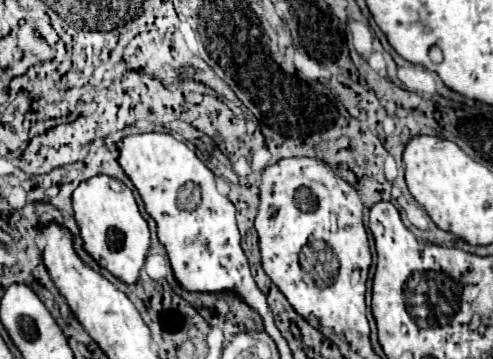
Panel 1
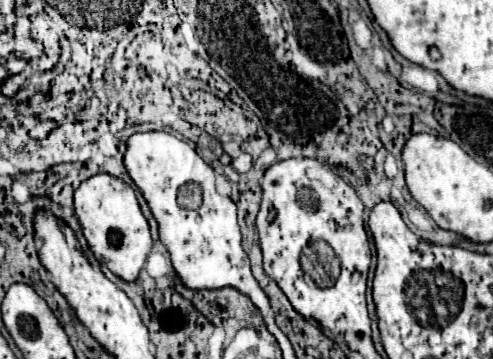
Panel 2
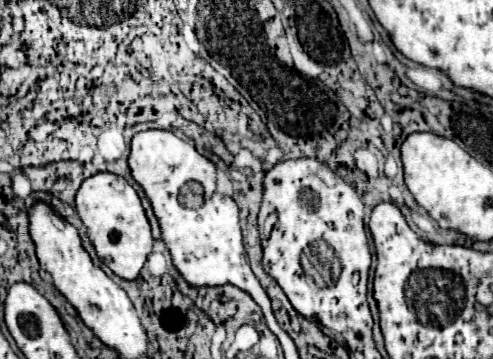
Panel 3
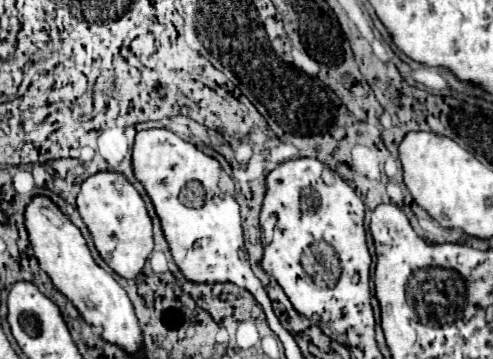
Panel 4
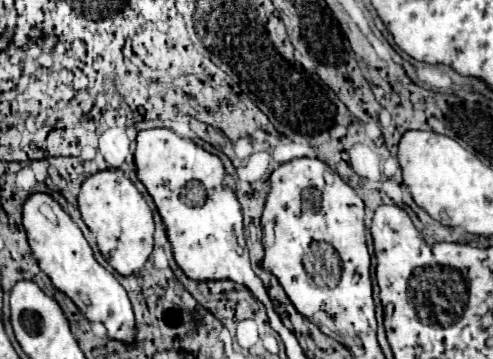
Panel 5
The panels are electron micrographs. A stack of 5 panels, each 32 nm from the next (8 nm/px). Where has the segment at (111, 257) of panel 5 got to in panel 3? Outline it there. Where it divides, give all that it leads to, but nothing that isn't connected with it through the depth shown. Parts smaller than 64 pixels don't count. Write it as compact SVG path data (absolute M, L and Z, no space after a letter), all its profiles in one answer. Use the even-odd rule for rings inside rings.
M98 172L86 178L76 192L76 212L86 226L86 236L90 238L100 262L106 262L106 266L124 280L138 278L148 254L152 252L154 240L136 190L116 174Z

